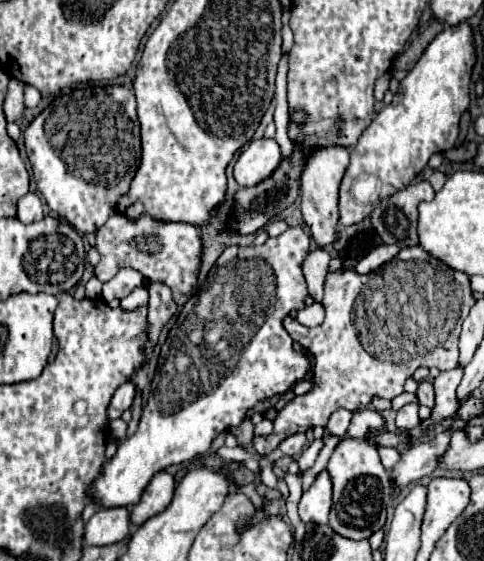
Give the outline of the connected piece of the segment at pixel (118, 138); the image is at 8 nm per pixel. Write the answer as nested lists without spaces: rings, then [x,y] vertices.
[[[90,86],[74,90],[68,96],[58,96],[44,108],[24,132],[26,154],[32,164],[32,174],[40,194],[52,212],[64,218],[78,234],[96,232],[114,214],[116,200],[130,188],[130,182],[140,164],[140,126],[136,116],[136,98],[124,86]]]

